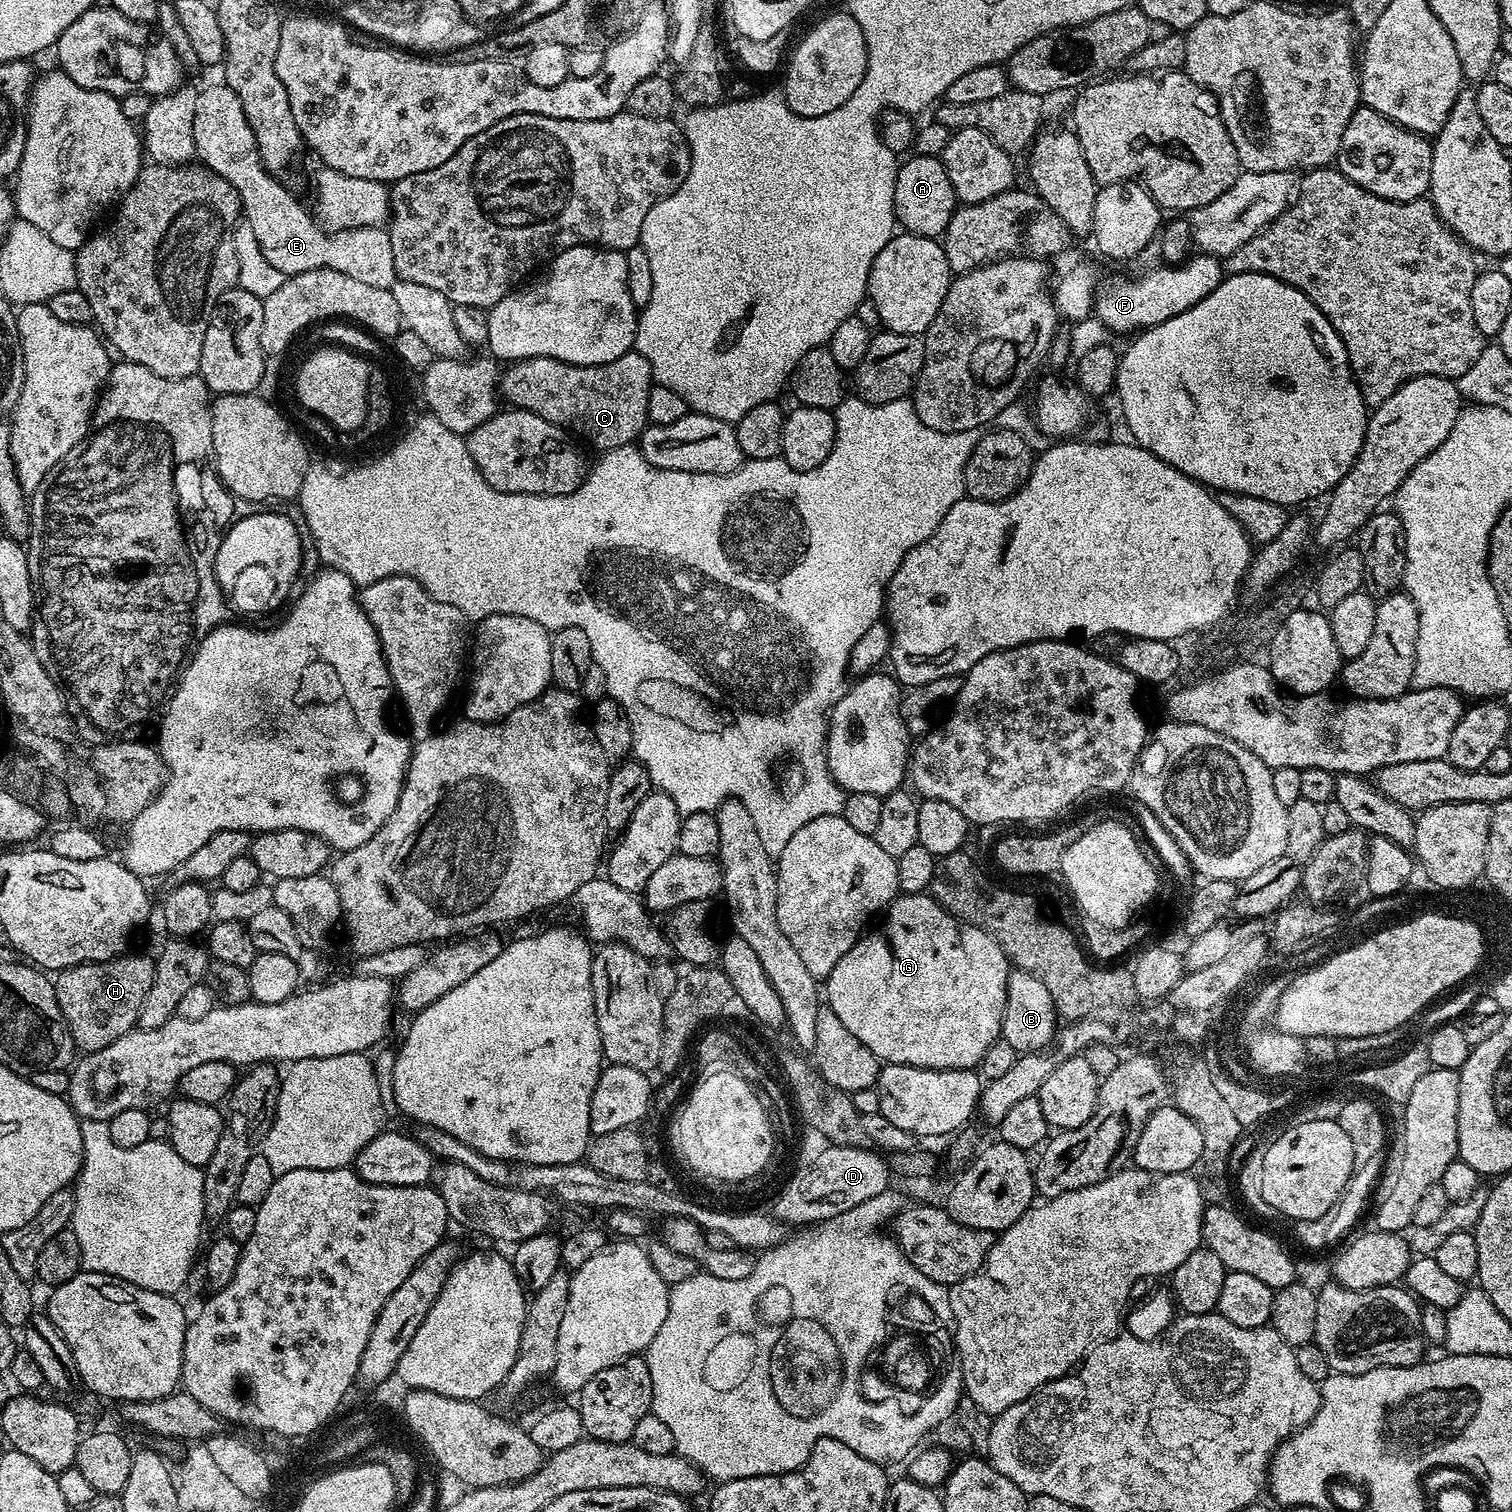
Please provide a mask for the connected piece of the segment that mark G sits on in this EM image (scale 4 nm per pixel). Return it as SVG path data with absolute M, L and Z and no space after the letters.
M928 894L897 895L896 899L888 905L886 915L880 922L880 928L874 929L873 927L867 934L861 935L856 945L844 955L842 962L838 962L838 966L834 966L834 970L826 978L827 1007L832 1008L834 1014L838 1014L838 1019L842 1021L842 1026L846 1026L846 1030L850 1030L850 1034L854 1034L854 1038L858 1038L858 1042L862 1042L862 1046L866 1046L884 1064L909 1064L915 1068L941 1070L946 1068L975 1069L980 1063L982 1054L986 1054L986 1050L990 1050L995 1040L1001 1039L1002 1036L1000 1027L1006 1006L1006 986L1010 971L1010 961L1002 950L1002 946L998 946L996 939L983 932L978 926L965 924L964 921L959 920Z

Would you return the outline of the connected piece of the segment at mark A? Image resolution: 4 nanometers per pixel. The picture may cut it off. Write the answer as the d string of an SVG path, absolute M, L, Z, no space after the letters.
M909 155L905 164L896 170L894 182L894 206L899 227L904 232L913 232L916 236L943 237L950 218L955 214L958 201L950 174L939 156Z

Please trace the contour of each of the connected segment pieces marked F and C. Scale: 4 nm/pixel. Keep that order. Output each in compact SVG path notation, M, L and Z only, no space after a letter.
M1192 254L1180 263L1161 267L1150 269L1137 280L1114 280L1104 289L1101 287L1094 296L1094 316L1112 332L1136 334L1190 310L1190 306L1213 292L1222 279L1221 261L1211 255Z
M630 351L605 364L567 364L549 356L532 356L507 365L499 373L498 392L509 401L509 405L524 408L527 412L546 418L546 422L558 425L569 434L581 436L588 444L600 448L601 453L612 448L627 448L639 441L640 433L649 427L648 399L654 386L650 362L638 351Z

